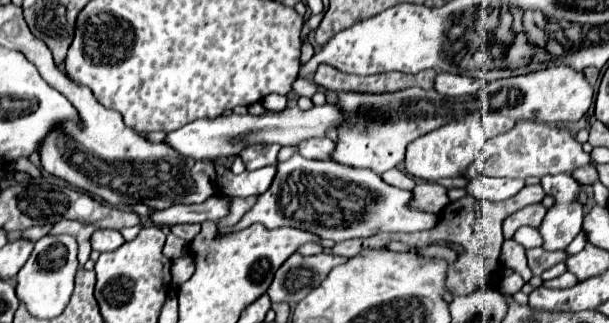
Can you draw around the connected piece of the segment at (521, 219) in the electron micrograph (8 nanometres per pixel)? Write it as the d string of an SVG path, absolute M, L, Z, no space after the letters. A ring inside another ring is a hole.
M541 203L529 205L529 207L513 213L513 215L511 215L509 219L505 219L505 223L503 223L503 235L505 235L505 239L513 239L515 231L517 231L519 227L523 227L523 225L529 225L529 227L539 229L545 213L547 213L547 209L545 209Z

